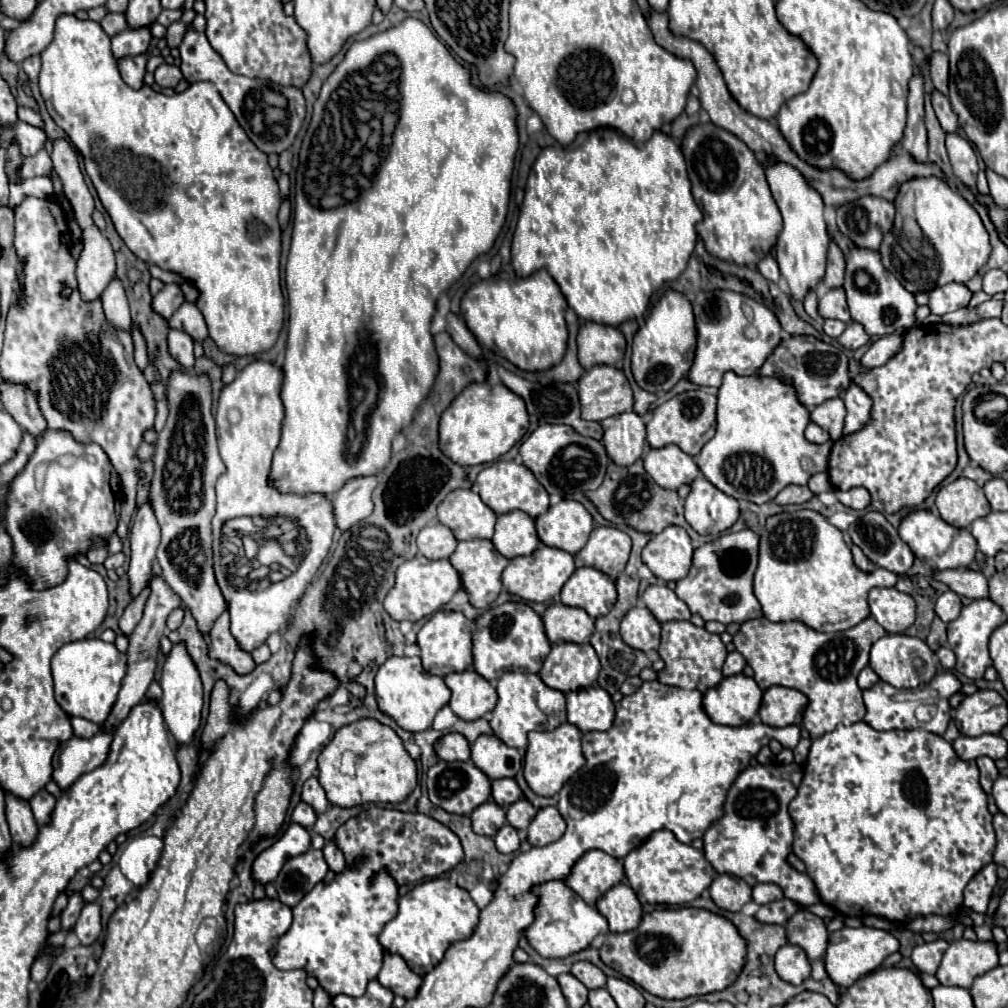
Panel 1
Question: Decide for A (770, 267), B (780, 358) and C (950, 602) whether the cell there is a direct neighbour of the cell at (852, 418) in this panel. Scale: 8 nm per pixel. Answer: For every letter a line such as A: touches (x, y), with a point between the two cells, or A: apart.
A: apart
B: touches (847, 388)
C: apart

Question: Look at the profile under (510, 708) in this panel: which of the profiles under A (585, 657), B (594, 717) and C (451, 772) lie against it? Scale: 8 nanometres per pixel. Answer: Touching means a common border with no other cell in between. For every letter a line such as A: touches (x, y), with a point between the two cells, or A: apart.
A: touches (550, 686)
B: touches (565, 708)
C: apart

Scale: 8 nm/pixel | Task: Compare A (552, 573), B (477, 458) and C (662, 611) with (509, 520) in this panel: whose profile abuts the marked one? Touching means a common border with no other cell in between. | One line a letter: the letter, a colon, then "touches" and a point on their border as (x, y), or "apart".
A: touches (525, 555)
B: apart
C: apart

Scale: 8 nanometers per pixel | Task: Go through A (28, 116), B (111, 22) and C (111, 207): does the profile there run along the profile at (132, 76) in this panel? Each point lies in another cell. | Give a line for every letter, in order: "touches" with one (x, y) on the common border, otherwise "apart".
A: apart
B: apart
C: touches (122, 77)

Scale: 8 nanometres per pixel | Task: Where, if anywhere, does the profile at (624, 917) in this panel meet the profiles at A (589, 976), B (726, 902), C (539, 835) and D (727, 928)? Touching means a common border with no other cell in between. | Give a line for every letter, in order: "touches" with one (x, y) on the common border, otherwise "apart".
A: apart
B: apart
C: apart
D: touches (628, 930)

